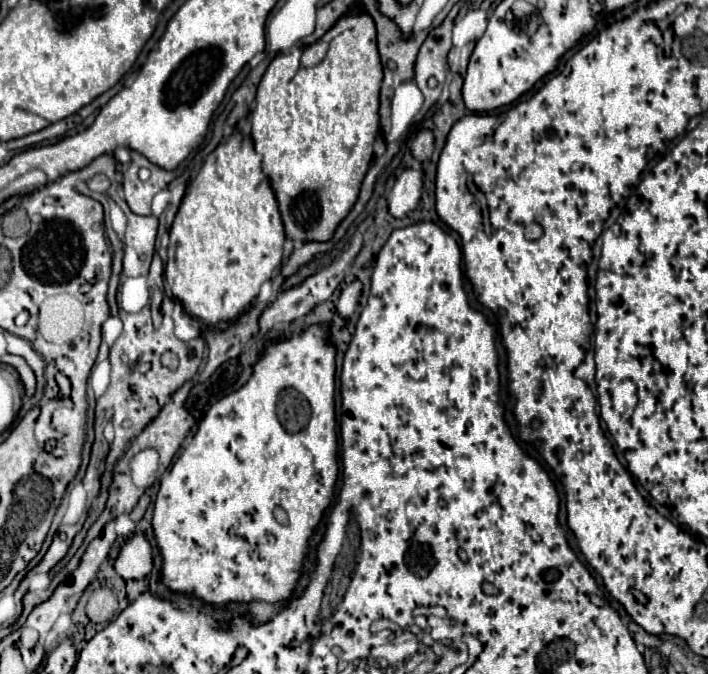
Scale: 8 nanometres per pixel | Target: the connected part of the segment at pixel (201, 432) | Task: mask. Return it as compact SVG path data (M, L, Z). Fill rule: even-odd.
M317 324L303 334L293 336L291 340L277 342L267 346L265 354L253 368L251 380L237 392L221 398L215 402L205 418L201 420L193 440L181 450L179 458L171 466L169 474L161 478L161 488L155 500L155 510L153 510L153 532L157 540L157 548L161 552L161 570L159 570L159 582L167 586L171 592L183 592L189 596L195 596L203 600L209 606L223 608L231 602L281 602L289 600L301 570L307 560L307 550L309 550L309 540L315 534L317 524L323 518L325 508L331 504L331 496L335 492L335 482L339 476L339 466L337 466L337 418L335 418L335 348L327 344L327 328ZM275 508L283 508L287 512L287 524L279 524L273 516Z

